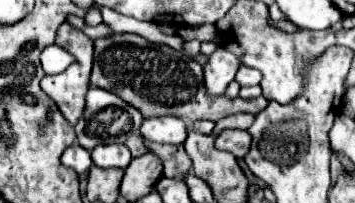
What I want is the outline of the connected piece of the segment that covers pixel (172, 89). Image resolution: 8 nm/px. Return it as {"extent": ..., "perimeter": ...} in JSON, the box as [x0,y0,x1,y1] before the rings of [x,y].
{"extent":[91,34,267,122],"perimeter":[[[111,34],[107,38],[97,38],[95,62],[91,72],[91,84],[103,90],[109,90],[135,106],[145,118],[153,116],[177,116],[183,120],[211,120],[217,122],[229,114],[251,112],[257,114],[267,106],[267,98],[229,98],[227,94],[211,96],[203,84],[203,68],[183,56],[179,50],[173,50],[167,44],[149,42],[135,34]]]}

